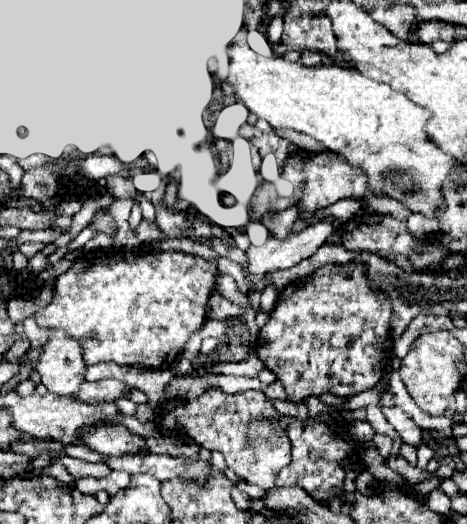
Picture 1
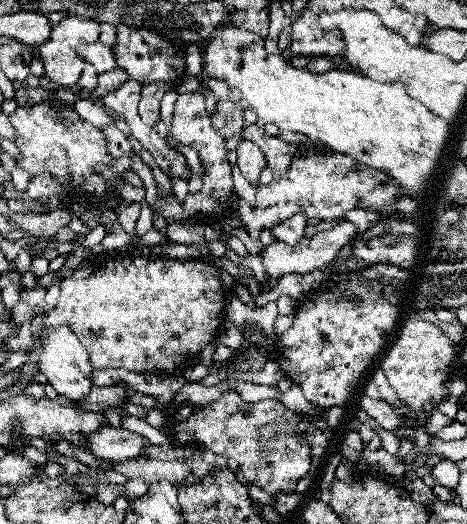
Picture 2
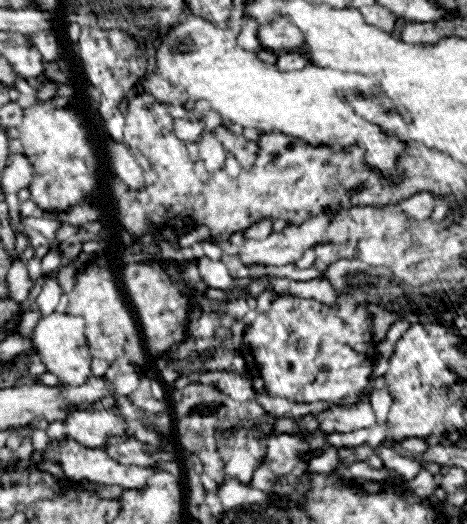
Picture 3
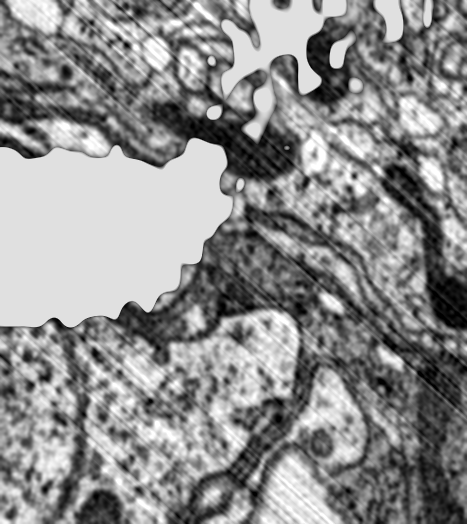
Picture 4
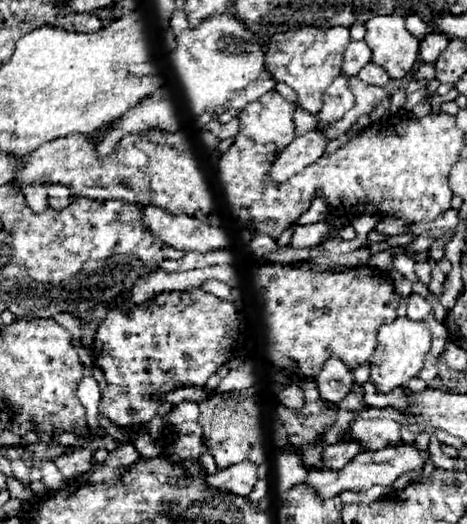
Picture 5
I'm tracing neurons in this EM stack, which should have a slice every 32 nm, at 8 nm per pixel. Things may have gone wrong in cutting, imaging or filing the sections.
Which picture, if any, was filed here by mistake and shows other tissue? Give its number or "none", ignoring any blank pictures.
4

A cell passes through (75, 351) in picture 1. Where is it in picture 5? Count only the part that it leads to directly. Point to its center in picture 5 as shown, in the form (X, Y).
(403, 343)

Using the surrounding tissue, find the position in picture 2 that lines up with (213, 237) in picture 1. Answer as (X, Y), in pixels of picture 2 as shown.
(224, 242)

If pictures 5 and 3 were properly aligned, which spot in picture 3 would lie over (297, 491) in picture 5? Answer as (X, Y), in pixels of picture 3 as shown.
(167, 483)

